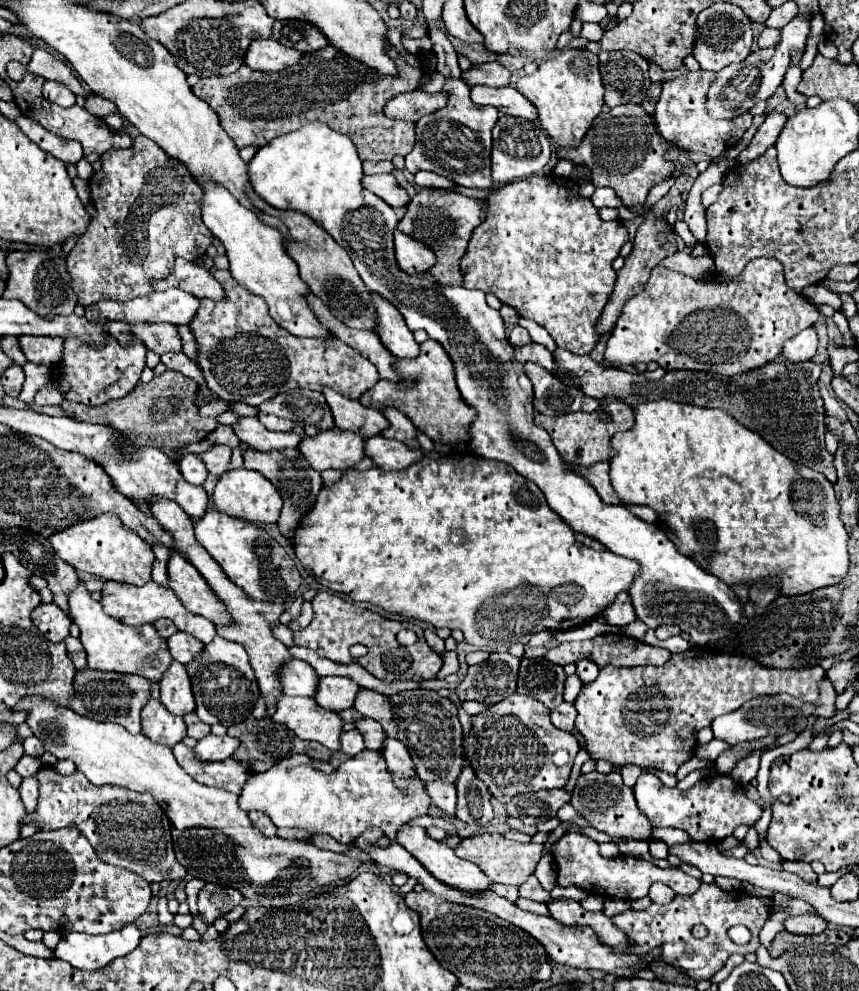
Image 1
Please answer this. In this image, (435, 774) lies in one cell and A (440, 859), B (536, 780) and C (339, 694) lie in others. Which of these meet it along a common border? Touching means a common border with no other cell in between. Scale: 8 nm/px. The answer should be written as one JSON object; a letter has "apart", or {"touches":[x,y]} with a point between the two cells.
{"A":"apart","B":{"touches":[463,747]},"C":{"touches":[356,697]}}

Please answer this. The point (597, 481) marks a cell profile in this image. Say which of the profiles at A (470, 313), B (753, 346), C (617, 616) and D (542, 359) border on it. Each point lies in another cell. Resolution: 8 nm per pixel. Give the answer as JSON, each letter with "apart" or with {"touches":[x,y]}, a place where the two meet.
{"A":{"touches":[591,485]},"B":"apart","C":"apart","D":"apart"}

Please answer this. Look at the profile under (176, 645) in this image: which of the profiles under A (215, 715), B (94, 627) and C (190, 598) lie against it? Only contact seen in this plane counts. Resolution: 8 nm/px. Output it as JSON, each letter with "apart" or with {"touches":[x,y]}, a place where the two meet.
{"A":{"touches":[197,656]},"B":{"touches":[169,650]},"C":"apart"}

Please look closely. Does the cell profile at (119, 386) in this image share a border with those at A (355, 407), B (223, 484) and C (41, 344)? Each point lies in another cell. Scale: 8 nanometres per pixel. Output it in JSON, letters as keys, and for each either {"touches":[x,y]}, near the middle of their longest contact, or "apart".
{"A":"apart","B":"apart","C":{"touches":[62,353]}}

